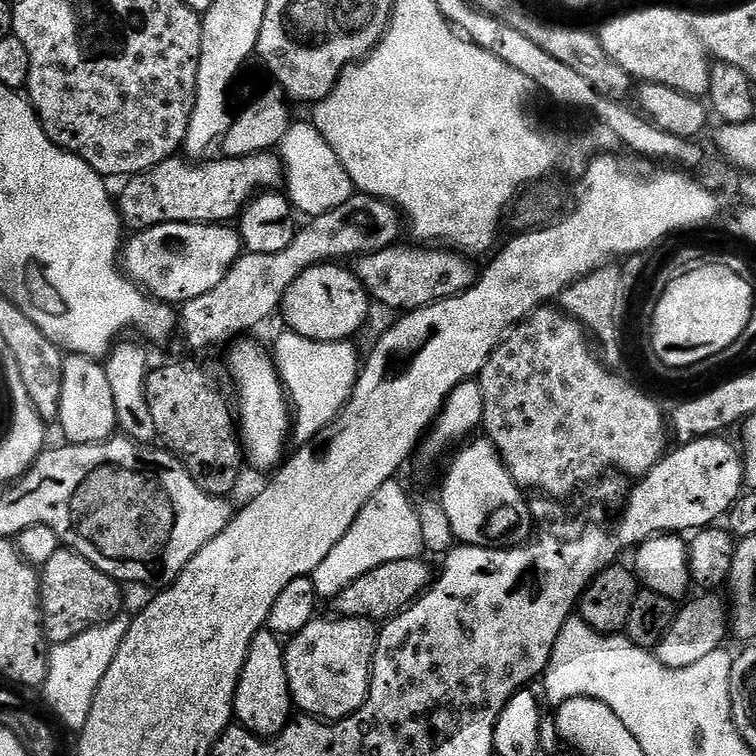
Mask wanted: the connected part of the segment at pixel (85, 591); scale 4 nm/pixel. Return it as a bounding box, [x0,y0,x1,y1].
[40,546,121,645]

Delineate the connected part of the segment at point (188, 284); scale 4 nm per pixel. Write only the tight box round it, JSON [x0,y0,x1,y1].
[122,222,242,306]

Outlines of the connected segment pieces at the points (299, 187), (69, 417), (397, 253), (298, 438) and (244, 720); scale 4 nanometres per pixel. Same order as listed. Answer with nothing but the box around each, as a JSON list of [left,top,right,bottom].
[[278,122,354,210],[58,355,117,444],[355,246,478,310],[274,330,362,445],[234,630,294,736]]

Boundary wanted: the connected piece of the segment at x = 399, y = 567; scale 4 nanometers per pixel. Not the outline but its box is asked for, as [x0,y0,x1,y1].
[330,558,434,622]

